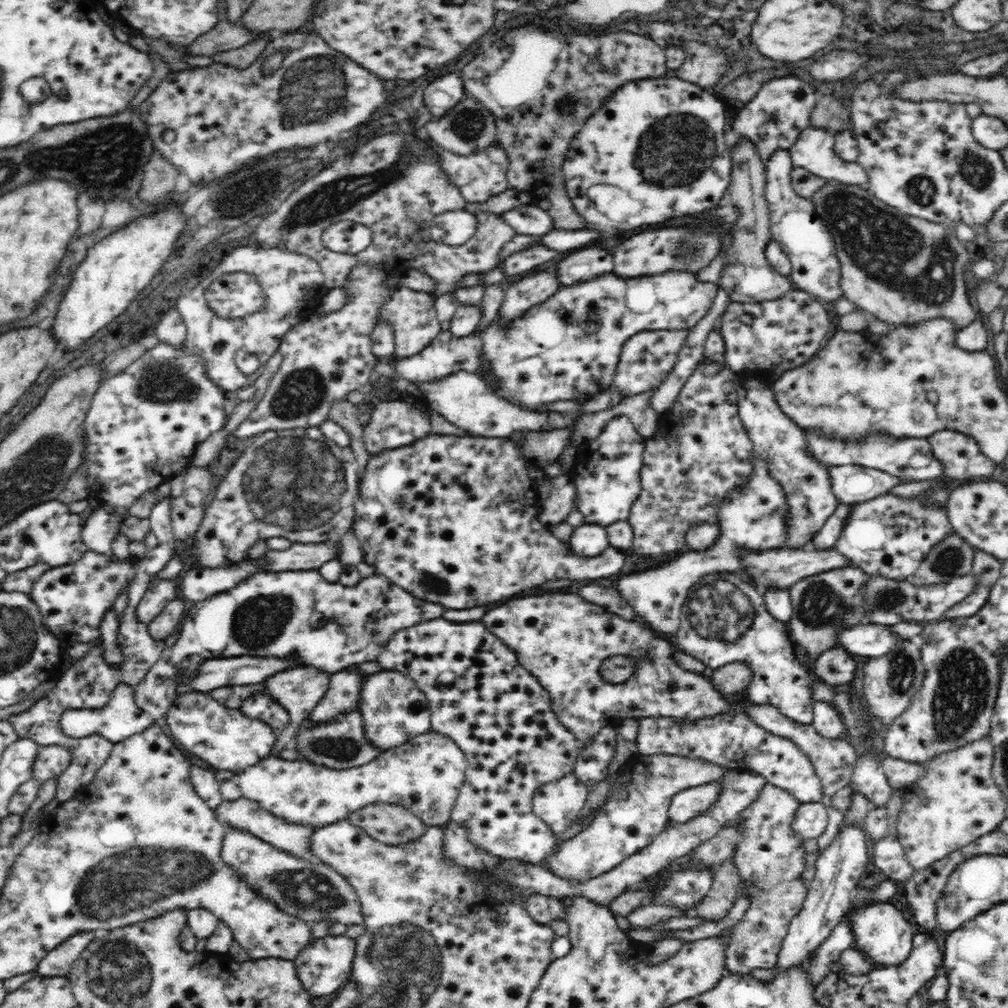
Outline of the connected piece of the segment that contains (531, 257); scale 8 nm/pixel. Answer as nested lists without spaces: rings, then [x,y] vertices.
[[[538,241],[537,243],[527,246],[524,250],[508,256],[505,261],[500,264],[500,267],[504,269],[504,276],[518,276],[524,274],[524,272],[534,270],[536,266],[542,266],[542,264],[554,260],[554,258],[556,258],[556,252],[558,251],[545,247]]]

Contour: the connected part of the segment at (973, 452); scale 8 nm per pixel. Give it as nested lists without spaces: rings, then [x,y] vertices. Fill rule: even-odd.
[[[957,429],[934,432],[927,437],[932,452],[944,467],[944,478],[948,482],[971,482],[972,479],[990,478],[996,465],[982,454],[978,442],[969,433]]]

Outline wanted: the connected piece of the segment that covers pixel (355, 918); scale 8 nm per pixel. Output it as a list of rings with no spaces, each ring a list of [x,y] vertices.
[[[232,826],[227,828],[222,848],[220,848],[220,856],[227,865],[230,865],[230,869],[234,869],[234,873],[248,881],[248,887],[252,887],[256,893],[260,893],[270,899],[272,903],[276,903],[280,911],[284,911],[286,914],[298,917],[309,924],[324,919],[334,919],[336,922],[346,925],[362,924],[363,914],[360,908],[360,899],[353,886],[334,868],[318,860],[313,862],[310,859],[296,858],[296,856],[253,836],[250,832]]]

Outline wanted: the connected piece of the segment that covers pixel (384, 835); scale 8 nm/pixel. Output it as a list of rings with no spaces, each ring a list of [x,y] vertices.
[[[390,803],[369,804],[349,812],[346,819],[372,839],[388,845],[408,844],[422,837],[427,828],[412,811]]]

